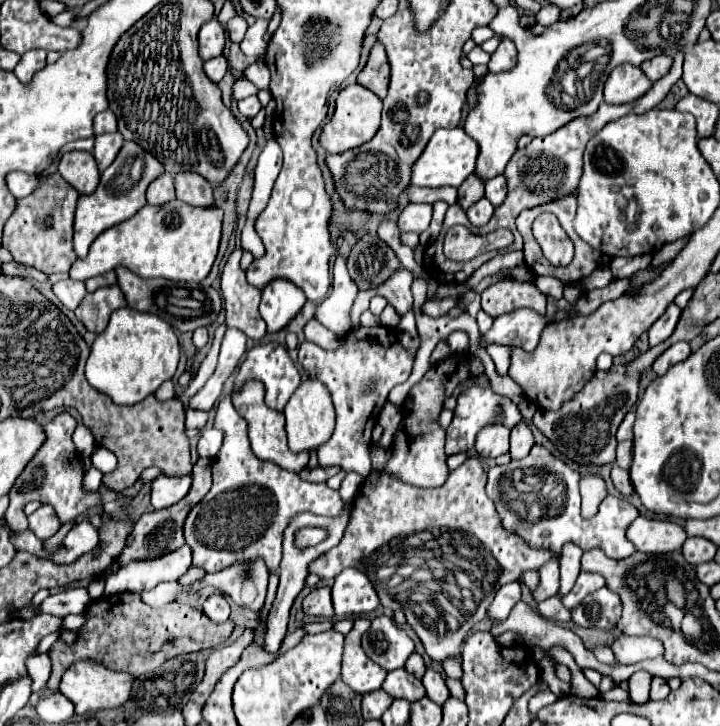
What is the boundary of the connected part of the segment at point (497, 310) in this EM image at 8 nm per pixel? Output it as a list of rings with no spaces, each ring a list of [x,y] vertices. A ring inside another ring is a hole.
[[[531,281],[495,283],[481,293],[483,311],[493,319],[523,307],[535,309],[539,315],[545,315],[545,303],[547,297]]]

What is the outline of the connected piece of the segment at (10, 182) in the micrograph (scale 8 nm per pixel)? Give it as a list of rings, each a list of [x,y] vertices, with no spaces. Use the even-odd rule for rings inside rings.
[[[19,171],[9,173],[7,175],[7,187],[17,199],[27,197],[35,189],[39,189],[39,175],[29,175],[29,173],[19,173]]]

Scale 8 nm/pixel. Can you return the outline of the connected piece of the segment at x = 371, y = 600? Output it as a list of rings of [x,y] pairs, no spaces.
[[[345,569],[339,573],[331,591],[337,617],[365,615],[375,611],[379,605],[379,597],[371,581],[359,569]]]

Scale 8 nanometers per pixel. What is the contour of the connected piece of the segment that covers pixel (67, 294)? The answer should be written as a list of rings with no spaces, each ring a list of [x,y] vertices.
[[[59,281],[53,285],[53,293],[57,295],[57,299],[71,311],[75,311],[79,307],[79,303],[83,301],[83,297],[87,295],[85,291],[85,283],[83,281]]]

